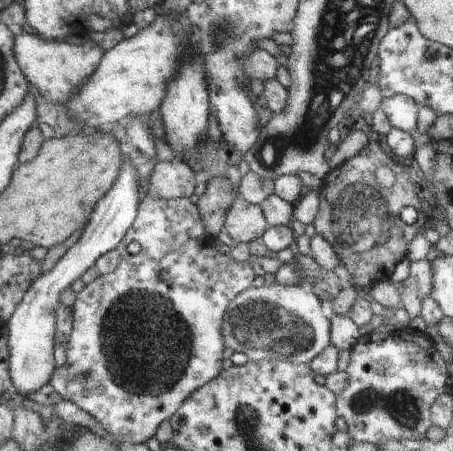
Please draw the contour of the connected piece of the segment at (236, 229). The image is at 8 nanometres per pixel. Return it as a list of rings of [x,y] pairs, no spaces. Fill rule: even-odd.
[[[238,196],[225,217],[224,229],[237,245],[241,242],[250,243],[255,238],[263,237],[265,219],[262,207]]]

